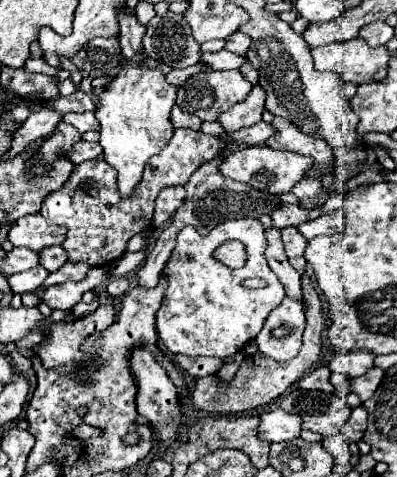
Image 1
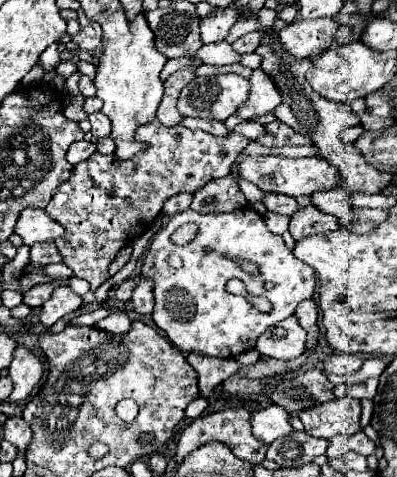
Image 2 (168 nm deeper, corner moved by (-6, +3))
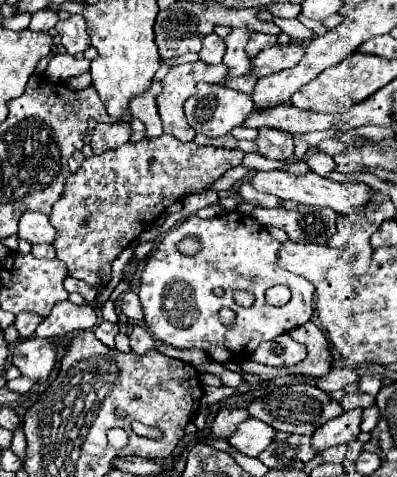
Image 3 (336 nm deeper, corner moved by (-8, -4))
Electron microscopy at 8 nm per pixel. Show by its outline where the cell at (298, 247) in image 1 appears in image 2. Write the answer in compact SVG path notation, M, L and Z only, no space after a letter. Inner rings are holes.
M308 205L308 207L300 209L298 213L294 213L294 217L290 217L290 233L296 241L300 241L308 235L326 233L332 229L338 229L336 217L322 213L314 205Z

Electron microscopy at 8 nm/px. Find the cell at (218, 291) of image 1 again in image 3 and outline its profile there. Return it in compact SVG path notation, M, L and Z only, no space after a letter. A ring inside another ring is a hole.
M226 212L210 220L192 216L176 230L168 232L150 252L140 276L138 296L146 314L144 322L152 338L174 348L200 348L212 360L224 364L244 362L260 342L274 340L276 336L306 324L312 316L314 286L302 276L278 268L278 248L280 242L276 242L264 226L240 212ZM190 236L200 242L200 250L194 256L186 256L178 250L180 240ZM276 284L286 284L292 292L292 300L286 306L270 306L264 300L264 292ZM214 288L222 288L224 294L216 296L212 292ZM234 290L250 290L256 296L256 302L249 308L234 304ZM220 308L236 312L232 326L220 322Z

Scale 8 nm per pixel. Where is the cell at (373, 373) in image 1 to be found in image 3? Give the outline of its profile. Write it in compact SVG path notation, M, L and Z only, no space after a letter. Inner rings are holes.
M356 390L356 392L352 392L352 394L346 394L346 396L344 396L344 400L342 400L340 404L342 404L342 408L344 408L344 410L368 408L368 406L372 406L372 404L374 404L374 398L372 398L372 396L368 396L368 394L364 394L364 392L360 392L360 390Z

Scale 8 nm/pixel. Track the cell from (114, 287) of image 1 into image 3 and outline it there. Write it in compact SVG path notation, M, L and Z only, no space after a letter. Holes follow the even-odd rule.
M128 290L122 298L122 312L126 314L128 320L134 320L134 322L142 322L144 320L144 312L142 312L142 306L140 306L140 300L138 300L138 294Z

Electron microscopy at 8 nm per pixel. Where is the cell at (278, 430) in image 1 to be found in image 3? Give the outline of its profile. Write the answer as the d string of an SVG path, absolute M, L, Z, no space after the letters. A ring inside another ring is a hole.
M244 420L236 432L228 438L228 444L234 446L238 452L242 452L244 456L252 456L256 458L272 440L274 440L274 432L272 428L268 428L262 420Z

